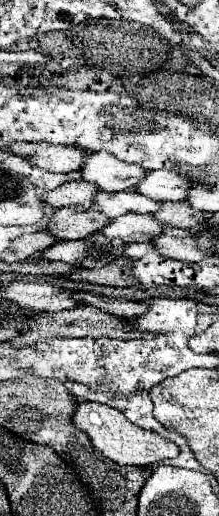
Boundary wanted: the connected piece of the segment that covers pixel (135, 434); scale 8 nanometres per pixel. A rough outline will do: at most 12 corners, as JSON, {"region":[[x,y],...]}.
{"region":[[81,402],[73,424],[119,466],[151,466],[179,446],[121,410]]}

